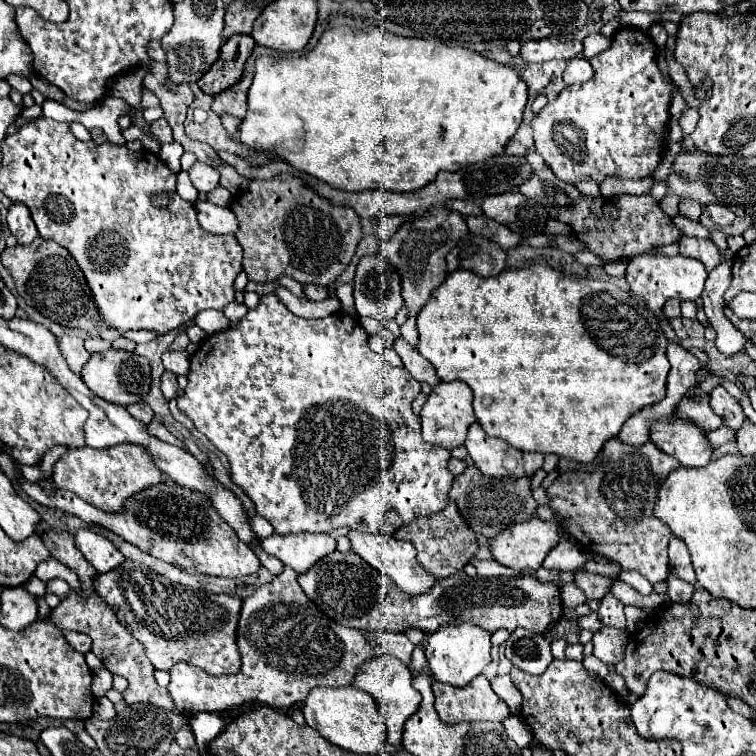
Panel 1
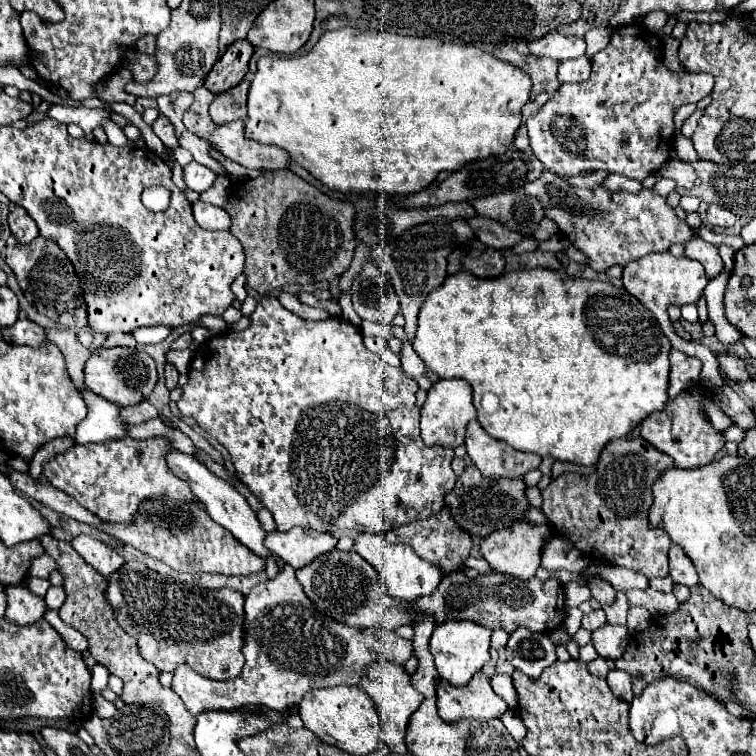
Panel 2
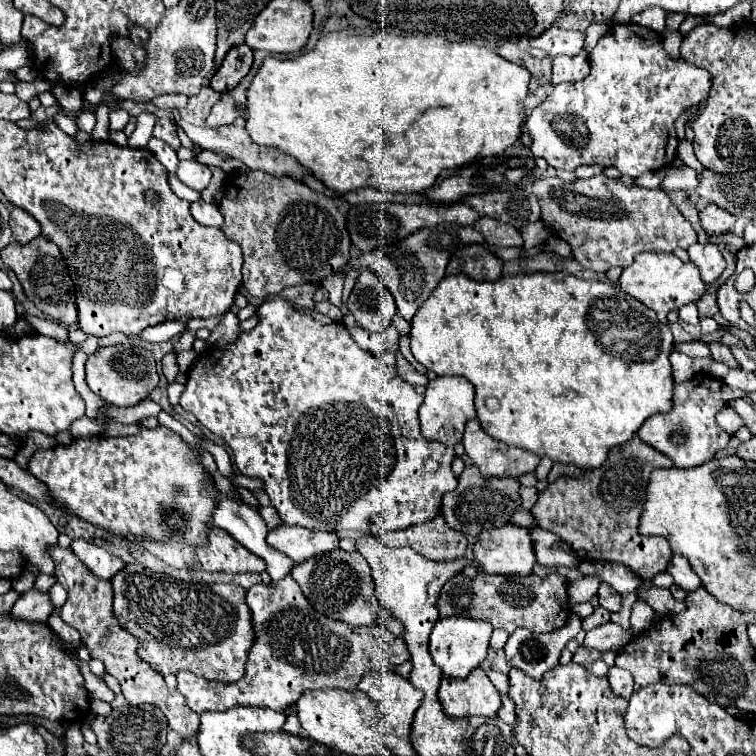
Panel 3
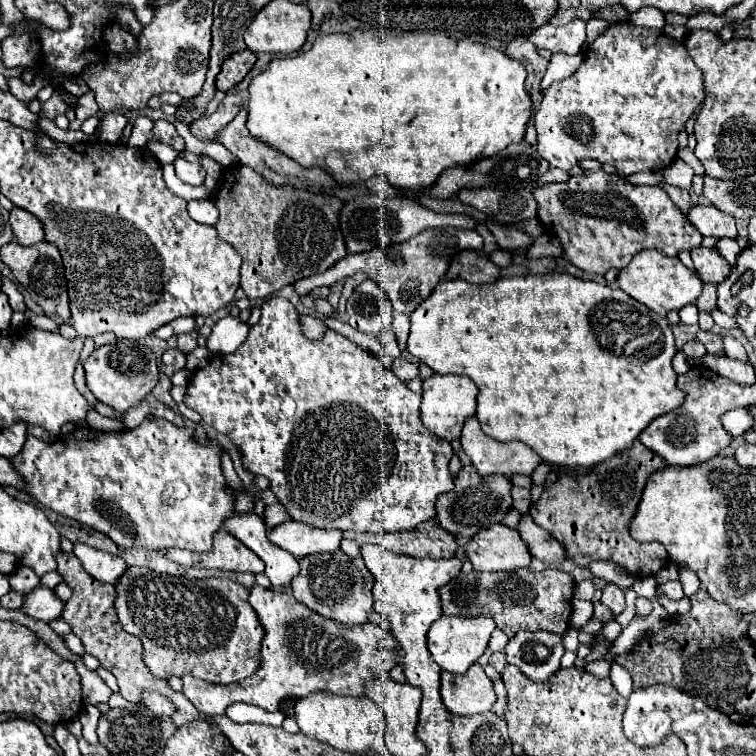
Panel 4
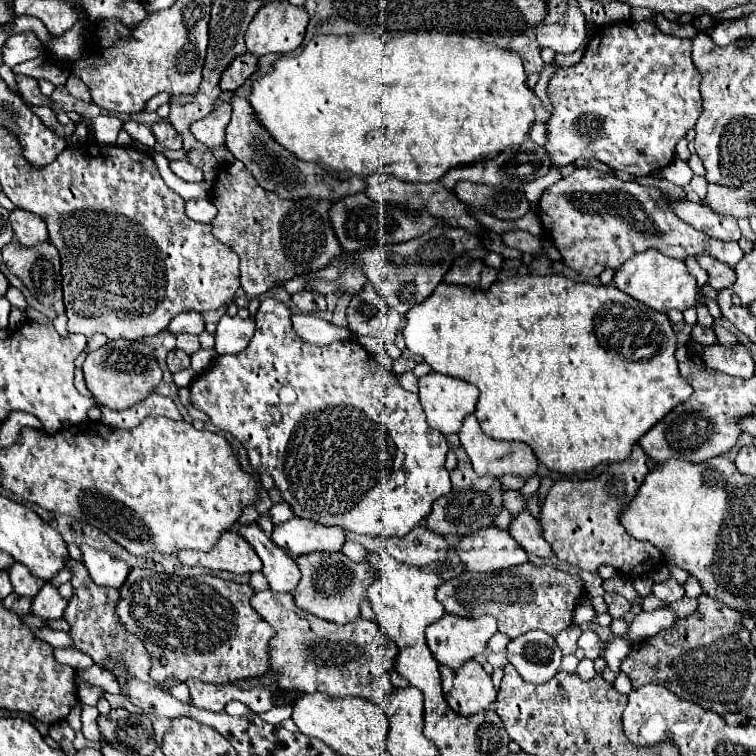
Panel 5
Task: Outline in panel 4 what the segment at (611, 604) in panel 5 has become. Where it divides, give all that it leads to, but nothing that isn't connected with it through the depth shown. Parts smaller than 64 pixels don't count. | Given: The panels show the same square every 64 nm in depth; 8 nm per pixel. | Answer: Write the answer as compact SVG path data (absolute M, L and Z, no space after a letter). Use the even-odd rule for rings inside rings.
M608 584L608 586L602 590L600 602L604 602L604 606L608 606L614 616L620 614L620 612L626 608L626 604L624 604L624 592L622 592L618 586L614 586L614 584Z

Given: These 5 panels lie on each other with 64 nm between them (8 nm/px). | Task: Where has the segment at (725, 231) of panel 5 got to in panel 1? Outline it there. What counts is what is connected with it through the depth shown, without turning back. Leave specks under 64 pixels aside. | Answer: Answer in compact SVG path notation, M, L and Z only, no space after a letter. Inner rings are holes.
M710 204L710 206L706 206L708 208L708 214L710 214L710 218L712 218L712 222L716 224L716 226L730 226L732 224L732 220L734 220L734 212L730 210L730 208L724 208L724 206L720 206L720 204Z

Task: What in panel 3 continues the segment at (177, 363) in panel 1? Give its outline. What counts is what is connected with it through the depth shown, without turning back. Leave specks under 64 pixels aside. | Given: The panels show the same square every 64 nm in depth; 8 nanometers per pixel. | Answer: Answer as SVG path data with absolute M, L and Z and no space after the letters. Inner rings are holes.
M184 350L184 352L176 352L176 360L178 360L178 366L180 366L180 372L188 372L190 366L196 362L198 354L194 350Z

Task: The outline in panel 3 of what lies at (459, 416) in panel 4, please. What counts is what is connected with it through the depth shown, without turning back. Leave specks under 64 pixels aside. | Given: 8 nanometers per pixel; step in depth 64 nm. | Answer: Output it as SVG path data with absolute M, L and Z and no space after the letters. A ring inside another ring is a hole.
M436 378L428 384L424 402L420 406L420 430L426 440L456 446L462 442L462 432L468 420L476 418L474 386L466 378Z

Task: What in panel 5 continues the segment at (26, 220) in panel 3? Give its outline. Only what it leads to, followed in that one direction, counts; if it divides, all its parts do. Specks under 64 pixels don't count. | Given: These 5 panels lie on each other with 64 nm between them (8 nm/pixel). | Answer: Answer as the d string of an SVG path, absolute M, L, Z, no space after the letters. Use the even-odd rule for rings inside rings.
M14 208L10 212L10 224L14 228L16 240L22 246L36 246L36 244L48 240L48 232L46 232L44 220L40 216L36 216L36 214L32 214L32 212Z

